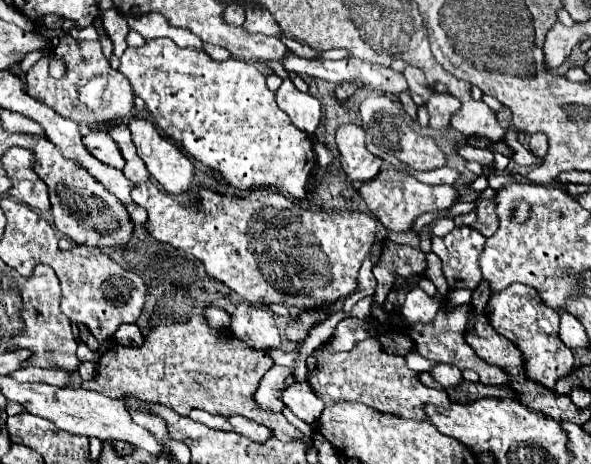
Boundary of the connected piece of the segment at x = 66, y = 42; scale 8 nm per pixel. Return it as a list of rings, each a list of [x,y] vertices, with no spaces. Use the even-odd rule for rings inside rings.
[[[65,36],[61,40],[61,44],[57,44],[55,54],[65,62],[67,72],[61,80],[51,80],[51,76],[47,74],[49,58],[37,60],[25,74],[27,92],[33,98],[45,102],[61,116],[69,116],[77,124],[83,124],[87,128],[103,128],[105,130],[105,126],[109,126],[117,120],[125,120],[133,114],[131,84],[121,72],[115,72],[109,66],[109,62],[101,50],[101,44],[97,40],[95,42],[77,42],[71,36]]]

